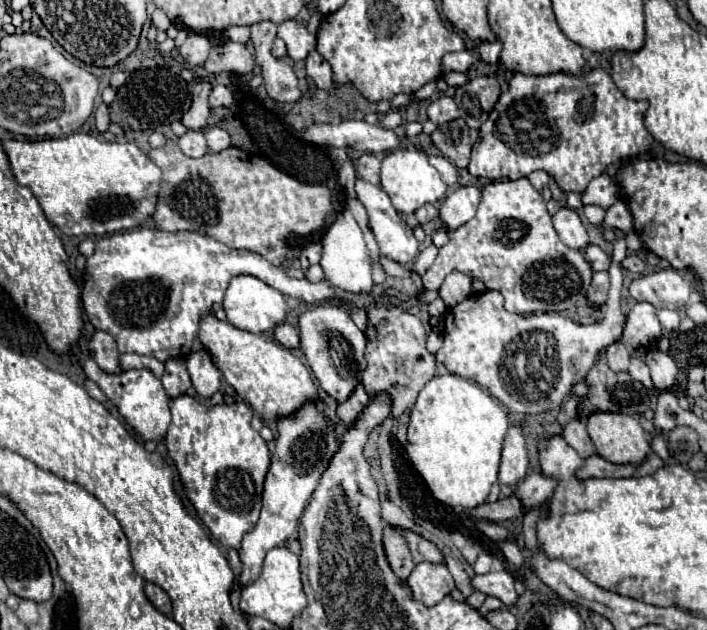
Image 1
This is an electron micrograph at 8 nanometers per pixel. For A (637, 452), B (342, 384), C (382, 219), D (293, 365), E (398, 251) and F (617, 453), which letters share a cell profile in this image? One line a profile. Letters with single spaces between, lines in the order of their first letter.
A F
B
C E
D

